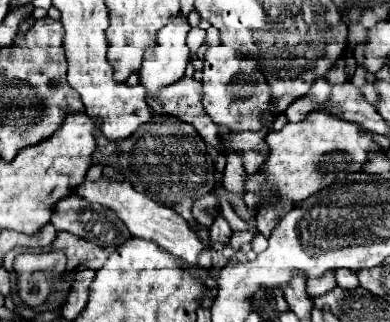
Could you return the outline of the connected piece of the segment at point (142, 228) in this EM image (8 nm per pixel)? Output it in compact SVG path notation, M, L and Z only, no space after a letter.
M102 176L98 182L84 182L74 192L78 196L86 198L88 202L100 202L100 204L108 206L112 212L116 212L116 216L128 226L132 236L158 242L158 246L162 246L164 250L168 250L174 256L180 256L190 266L194 266L198 262L198 254L200 254L200 250L204 250L204 242L198 238L196 230L168 206L162 206L162 204L154 202L152 198L148 198L144 192L134 190L128 180L116 182L116 180L108 180Z

